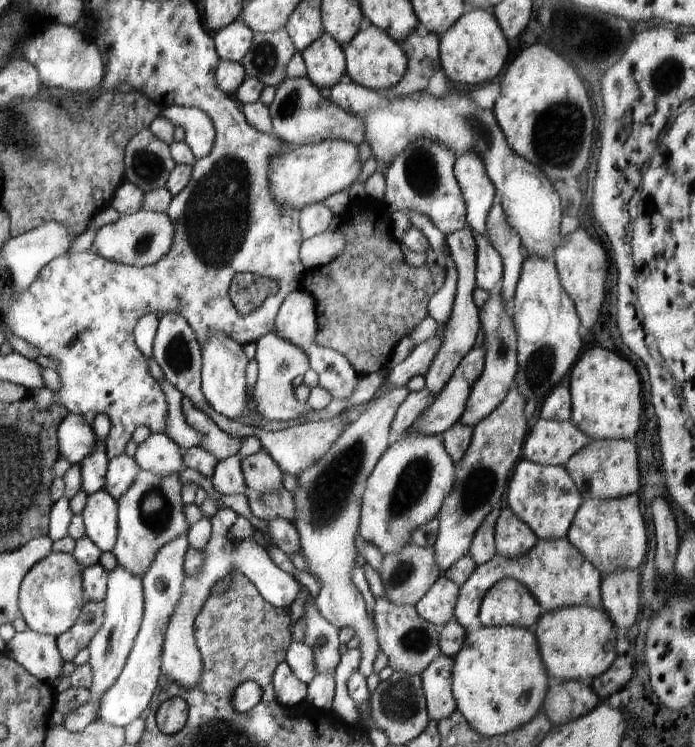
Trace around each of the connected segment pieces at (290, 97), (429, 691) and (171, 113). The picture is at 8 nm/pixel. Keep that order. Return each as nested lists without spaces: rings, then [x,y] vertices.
[[[307,76],[285,78],[276,88],[274,100],[268,106],[273,135],[282,142],[298,146],[316,144],[322,140],[342,140],[358,146],[366,141],[362,118],[354,118],[354,114],[348,114],[334,102],[322,97],[319,89]]]
[[[440,655],[422,672],[423,693],[429,720],[448,718],[456,710],[456,700],[452,690],[452,657]]]
[[[164,105],[161,116],[185,130],[185,143],[197,157],[210,154],[215,139],[212,119],[199,108]]]

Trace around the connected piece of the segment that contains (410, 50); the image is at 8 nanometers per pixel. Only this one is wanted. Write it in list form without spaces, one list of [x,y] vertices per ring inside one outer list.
[[[423,29],[414,30],[408,34],[408,38],[400,44],[404,48],[406,58],[408,58],[408,68],[404,78],[390,88],[388,98],[391,96],[410,96],[418,92],[427,90],[428,82],[432,75],[441,69],[440,64],[440,50],[439,50],[440,37],[436,33],[431,33]]]

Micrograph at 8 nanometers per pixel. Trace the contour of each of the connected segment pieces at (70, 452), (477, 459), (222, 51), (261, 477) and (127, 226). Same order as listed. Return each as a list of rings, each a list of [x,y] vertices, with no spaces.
[[[68,413],[58,425],[56,438],[58,438],[60,458],[66,458],[72,465],[79,465],[84,458],[88,458],[98,442],[90,418],[74,413]]]
[[[513,385],[500,406],[473,428],[472,440],[464,458],[455,464],[454,488],[444,498],[438,516],[440,527],[433,548],[436,564],[442,573],[469,552],[476,530],[492,509],[499,505],[502,494],[507,490],[512,471],[521,460],[528,433],[525,407],[522,394]]]
[[[236,20],[213,34],[213,39],[220,60],[240,62],[250,50],[254,32],[244,22]]]
[[[264,450],[241,458],[241,467],[245,483],[256,492],[270,494],[270,492],[276,492],[278,488],[282,488],[282,484],[284,484],[283,472]]]
[[[141,210],[128,215],[122,214],[118,221],[104,224],[97,231],[92,248],[96,254],[109,261],[136,267],[152,266],[170,252],[172,234],[173,226],[168,214]]]

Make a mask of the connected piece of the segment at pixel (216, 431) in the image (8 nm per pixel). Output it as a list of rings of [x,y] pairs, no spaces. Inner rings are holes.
[[[188,395],[182,396],[182,410],[186,422],[204,436],[201,447],[206,452],[210,452],[218,461],[239,454],[243,438],[233,438],[222,431],[204,411],[195,407]]]

